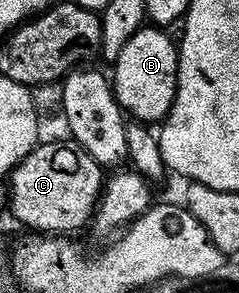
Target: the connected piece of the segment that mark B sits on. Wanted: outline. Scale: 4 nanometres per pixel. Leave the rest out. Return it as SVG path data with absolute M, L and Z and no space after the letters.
M143 25L132 37L128 37L128 45L120 49L118 58L113 60L114 75L112 86L115 101L131 120L147 125L158 125L170 113L174 103L174 94L178 92L178 49L175 40L170 40L165 30L153 25Z

